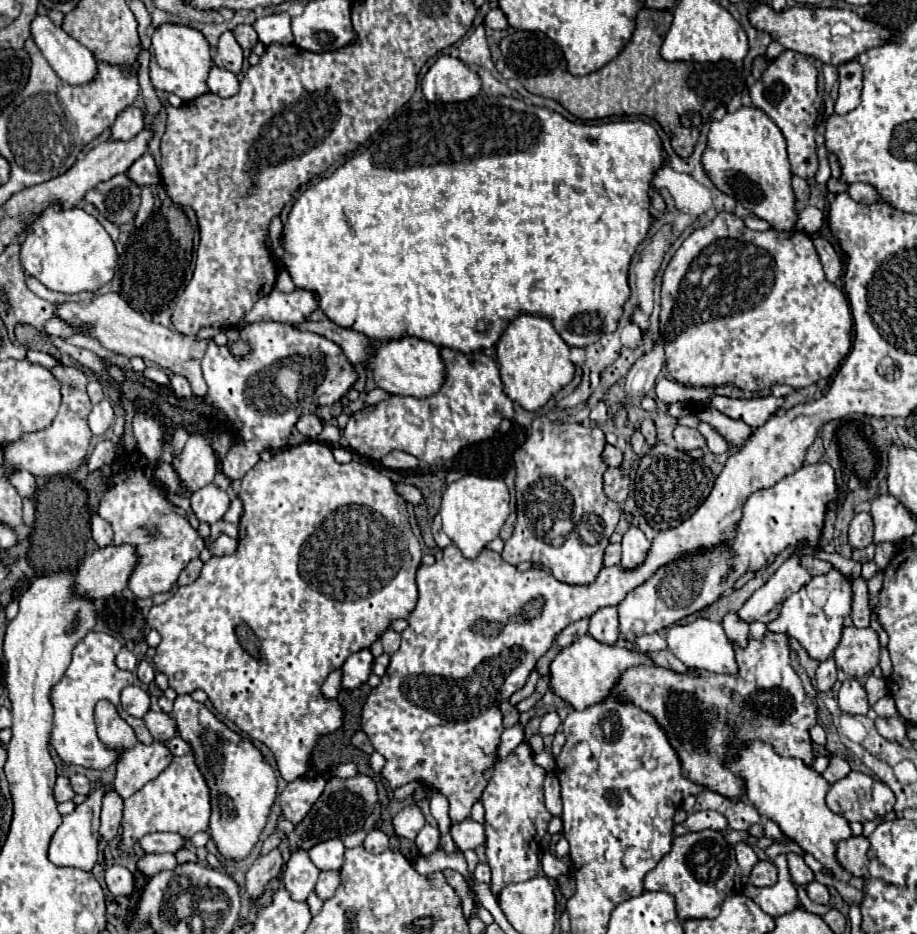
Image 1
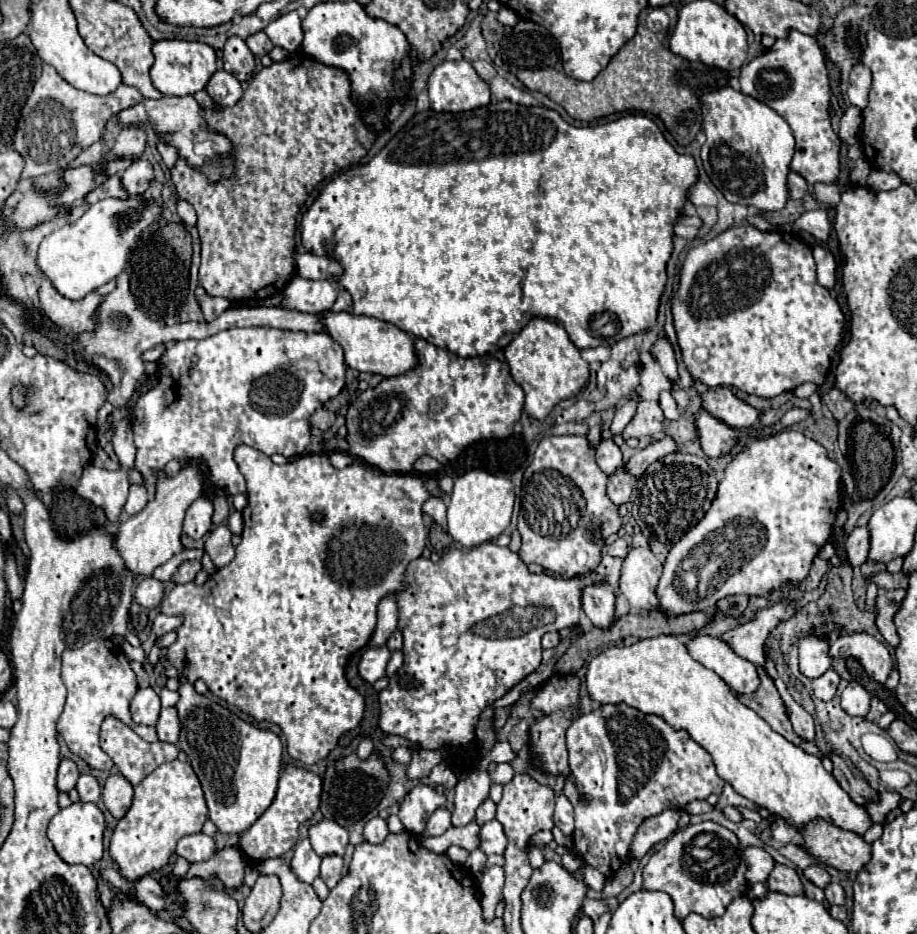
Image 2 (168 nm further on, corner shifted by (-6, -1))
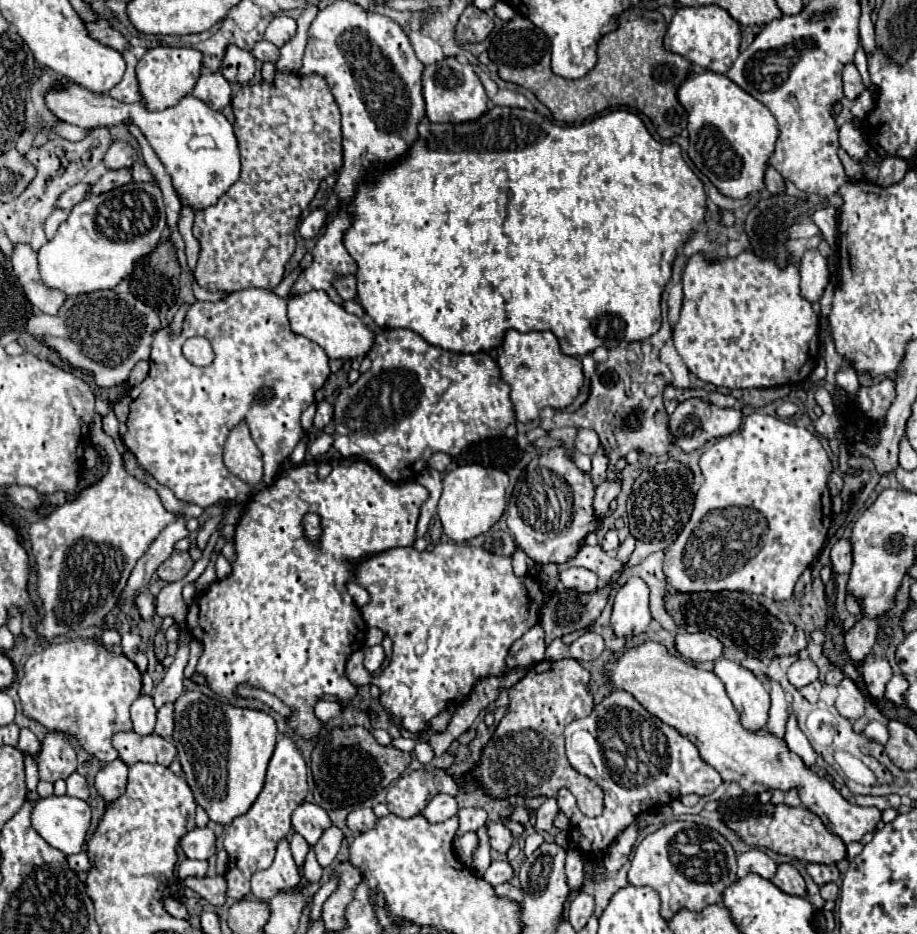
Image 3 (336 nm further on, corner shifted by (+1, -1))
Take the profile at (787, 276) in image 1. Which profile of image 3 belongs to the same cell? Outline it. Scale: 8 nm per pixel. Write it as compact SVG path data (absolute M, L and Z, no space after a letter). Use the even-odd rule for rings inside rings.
M751 251L741 253L735 259L725 259L719 263L713 263L709 259L705 259L703 255L693 255L685 267L683 273L683 307L681 307L681 317L679 323L673 329L673 343L677 353L681 355L681 359L685 361L687 369L697 375L701 381L705 383L713 383L715 387L723 385L729 389L749 389L749 387L757 387L757 389L767 389L767 387L779 387L779 385L793 385L797 381L803 381L811 371L813 371L813 335L815 335L815 357L819 351L819 317L813 313L811 303L805 301L799 293L799 267L795 263L789 263L785 271L781 271L773 259L759 259L757 255L753 255Z

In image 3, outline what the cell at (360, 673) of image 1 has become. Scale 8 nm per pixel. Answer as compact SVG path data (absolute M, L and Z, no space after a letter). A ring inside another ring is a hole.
M375 645L375 647L367 649L367 653L365 653L365 669L369 673L377 673L381 669L383 661L385 661L385 653L383 653L381 645Z

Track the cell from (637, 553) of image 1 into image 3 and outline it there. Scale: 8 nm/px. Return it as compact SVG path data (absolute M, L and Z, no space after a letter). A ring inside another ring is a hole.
M631 577L615 595L611 629L617 637L637 637L649 629L649 587L639 577Z

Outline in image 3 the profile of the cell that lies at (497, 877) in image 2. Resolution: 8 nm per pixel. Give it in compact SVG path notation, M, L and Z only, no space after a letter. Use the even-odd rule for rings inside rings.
M493 861L491 867L487 869L487 873L483 875L483 879L491 885L499 885L499 883L507 883L513 877L513 867L509 861Z

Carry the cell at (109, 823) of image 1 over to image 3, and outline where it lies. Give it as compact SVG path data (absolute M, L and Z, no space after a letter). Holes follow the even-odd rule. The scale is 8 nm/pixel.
M121 759L105 763L95 777L95 787L105 801L113 801L125 793L127 765Z

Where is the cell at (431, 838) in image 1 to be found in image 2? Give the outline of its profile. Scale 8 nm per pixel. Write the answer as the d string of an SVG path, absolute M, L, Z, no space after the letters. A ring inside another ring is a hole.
M440 807L430 815L430 819L426 823L426 835L442 835L442 833L446 833L448 827L452 827L450 811Z

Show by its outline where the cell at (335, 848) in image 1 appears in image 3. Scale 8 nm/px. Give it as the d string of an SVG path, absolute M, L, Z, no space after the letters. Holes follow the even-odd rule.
M299 803L299 807L291 815L291 825L293 829L305 837L309 845L315 845L321 837L321 833L331 825L329 815L317 807L315 803Z

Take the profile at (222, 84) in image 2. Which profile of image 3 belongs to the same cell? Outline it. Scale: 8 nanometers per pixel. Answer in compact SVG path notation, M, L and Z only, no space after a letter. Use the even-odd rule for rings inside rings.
M217 71L211 75L201 75L199 81L195 83L195 89L191 95L201 99L205 105L213 107L215 111L221 111L225 105L231 103L231 85Z

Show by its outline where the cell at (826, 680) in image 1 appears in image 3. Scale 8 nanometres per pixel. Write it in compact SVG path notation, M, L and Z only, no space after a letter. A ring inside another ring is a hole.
M815 681L815 683L807 685L807 687L803 687L803 689L801 689L801 695L803 695L809 703L817 703L817 701L819 701L819 691L821 691L821 683Z

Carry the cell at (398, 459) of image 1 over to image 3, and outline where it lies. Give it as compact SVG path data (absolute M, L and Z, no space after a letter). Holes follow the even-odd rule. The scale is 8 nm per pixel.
M435 453L435 455L429 459L429 467L437 469L439 473L445 473L451 463L453 463L453 457L451 457L451 455L445 455L445 453Z

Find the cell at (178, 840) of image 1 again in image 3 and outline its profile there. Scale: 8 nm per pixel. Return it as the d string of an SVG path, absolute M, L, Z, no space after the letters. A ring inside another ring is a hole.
M195 827L181 839L181 847L189 859L209 859L215 855L215 833L209 827Z

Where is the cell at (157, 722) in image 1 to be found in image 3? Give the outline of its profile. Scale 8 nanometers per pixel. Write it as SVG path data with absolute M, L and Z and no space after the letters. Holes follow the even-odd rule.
M165 703L159 711L157 711L157 727L155 727L155 735L169 739L173 733L173 703Z

